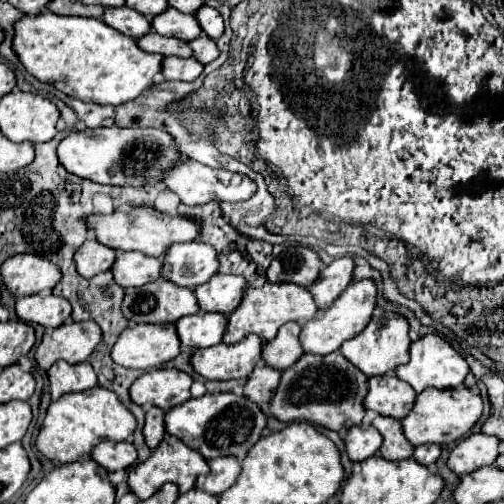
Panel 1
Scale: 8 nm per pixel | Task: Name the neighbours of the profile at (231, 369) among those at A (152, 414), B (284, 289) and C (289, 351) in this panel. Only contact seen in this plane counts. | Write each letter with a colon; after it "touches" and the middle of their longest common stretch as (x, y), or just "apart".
A: apart
B: touches (244, 337)
C: touches (261, 351)

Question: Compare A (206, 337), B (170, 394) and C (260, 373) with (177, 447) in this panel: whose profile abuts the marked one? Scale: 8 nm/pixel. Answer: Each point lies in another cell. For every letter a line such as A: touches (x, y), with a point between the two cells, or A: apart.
A: apart
B: apart
C: apart

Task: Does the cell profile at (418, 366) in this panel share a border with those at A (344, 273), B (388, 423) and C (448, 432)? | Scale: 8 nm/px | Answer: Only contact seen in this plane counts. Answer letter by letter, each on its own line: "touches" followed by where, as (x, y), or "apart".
A: apart
B: apart
C: touches (439, 388)

